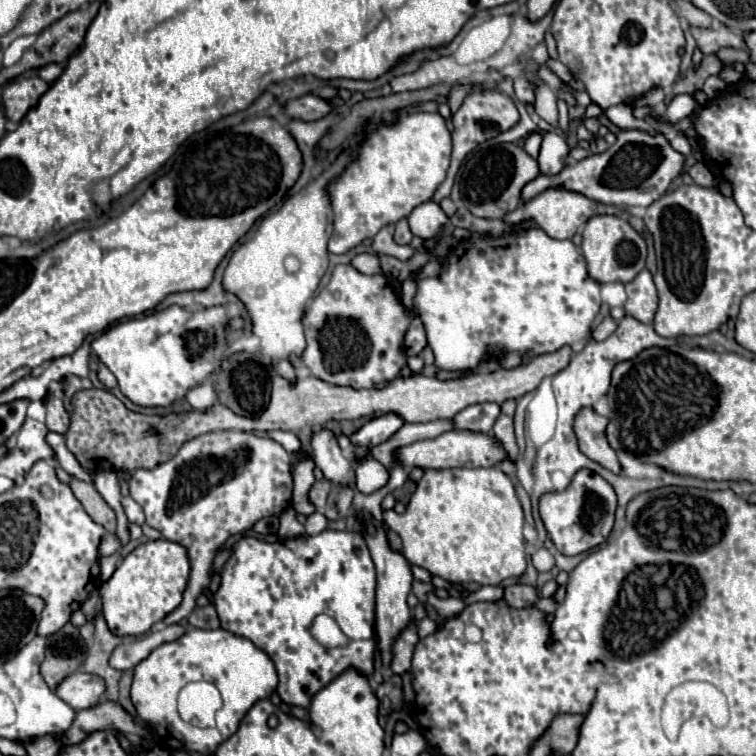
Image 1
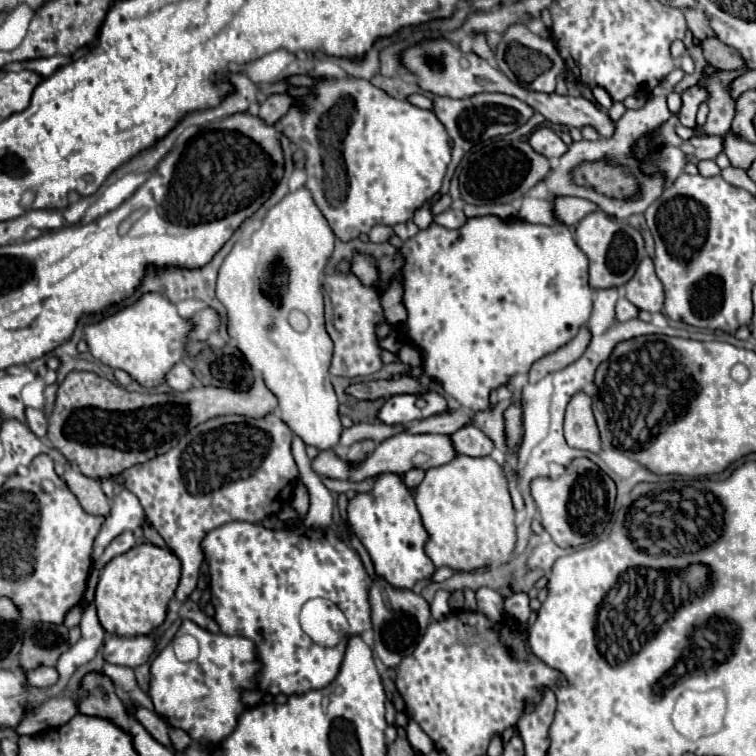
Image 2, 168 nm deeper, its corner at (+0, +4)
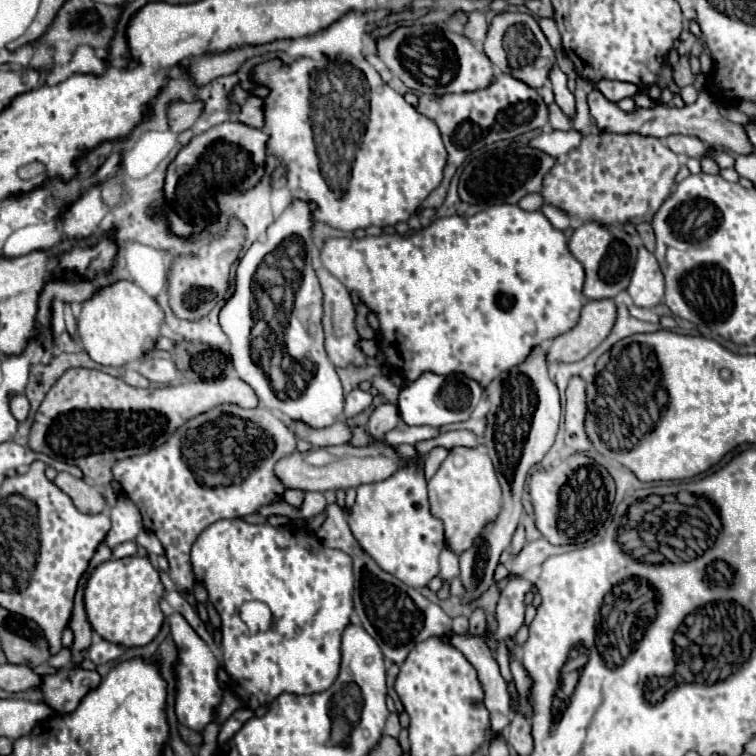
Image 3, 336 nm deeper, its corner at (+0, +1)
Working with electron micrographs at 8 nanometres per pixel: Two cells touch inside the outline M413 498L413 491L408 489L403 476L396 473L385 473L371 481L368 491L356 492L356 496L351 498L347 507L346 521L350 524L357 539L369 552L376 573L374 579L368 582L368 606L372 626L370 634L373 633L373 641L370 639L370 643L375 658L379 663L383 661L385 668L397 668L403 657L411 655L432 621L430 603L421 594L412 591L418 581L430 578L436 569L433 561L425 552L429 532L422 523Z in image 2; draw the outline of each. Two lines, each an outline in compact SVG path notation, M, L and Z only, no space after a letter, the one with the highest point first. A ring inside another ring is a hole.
M396 473L378 475L366 492L356 492L347 507L347 520L357 539L369 552L376 575L382 576L395 587L413 589L418 581L430 578L435 565L427 556L425 547L429 532L422 523L415 506L413 491Z
M375 575L374 579L368 582L368 606L372 626L370 634L373 633L373 641L370 639L370 643L375 658L379 663L383 661L385 663L383 667L385 668L397 668L401 659L411 655L414 651L432 621L431 609L429 609L430 603L421 594L414 593L411 589L395 587L394 584L388 583L382 576Z

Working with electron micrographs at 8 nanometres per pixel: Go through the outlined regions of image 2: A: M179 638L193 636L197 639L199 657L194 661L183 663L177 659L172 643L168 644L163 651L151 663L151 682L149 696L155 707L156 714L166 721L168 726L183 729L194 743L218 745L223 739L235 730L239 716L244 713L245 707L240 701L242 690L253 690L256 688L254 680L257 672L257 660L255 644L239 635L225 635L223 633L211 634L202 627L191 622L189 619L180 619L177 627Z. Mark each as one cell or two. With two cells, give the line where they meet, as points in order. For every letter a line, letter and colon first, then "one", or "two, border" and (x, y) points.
A: one

